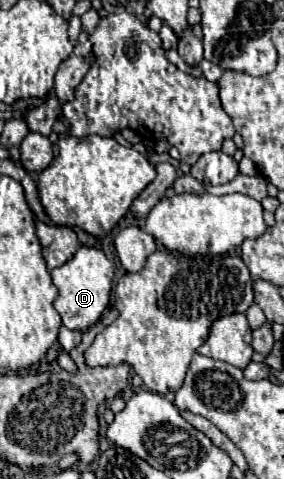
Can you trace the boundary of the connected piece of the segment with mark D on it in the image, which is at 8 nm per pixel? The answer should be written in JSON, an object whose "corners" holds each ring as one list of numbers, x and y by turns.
{"corners":[[80,247,70,261,66,261,62,267,56,267,52,271,52,281,58,287,58,299,54,301,54,309,60,313,64,327,76,331,86,331,88,327,92,327,110,303,112,279,114,267,106,259,102,249,96,247]]}

